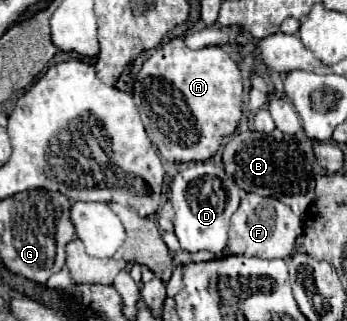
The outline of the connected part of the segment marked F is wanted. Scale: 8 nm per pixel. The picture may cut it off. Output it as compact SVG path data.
M247 193L241 199L239 209L231 217L229 225L229 241L223 251L223 257L227 255L247 255L247 257L263 257L263 259L275 259L275 257L289 257L295 249L295 239L301 235L301 219L283 203L277 199L267 199L259 195Z

